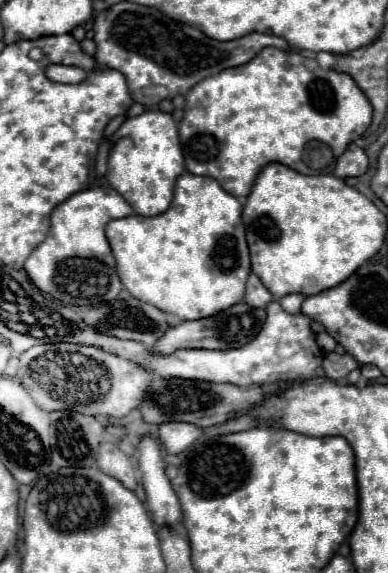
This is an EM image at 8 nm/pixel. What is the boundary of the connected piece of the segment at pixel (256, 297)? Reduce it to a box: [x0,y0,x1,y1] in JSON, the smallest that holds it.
[244,274,272,306]

